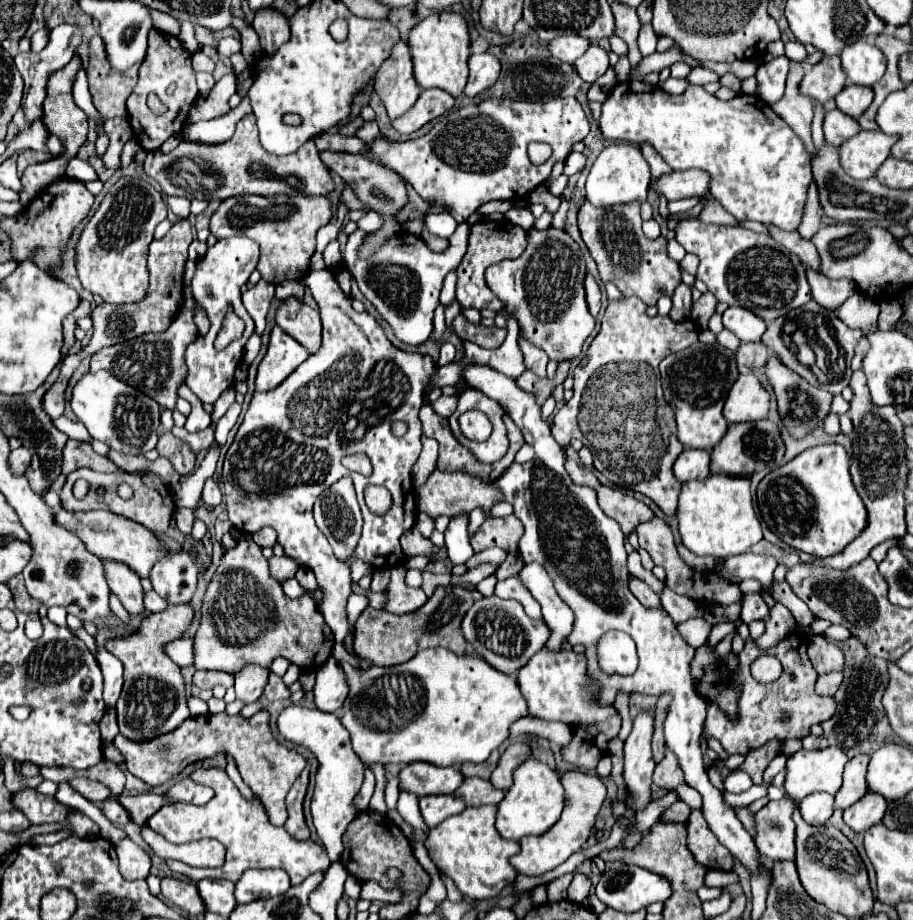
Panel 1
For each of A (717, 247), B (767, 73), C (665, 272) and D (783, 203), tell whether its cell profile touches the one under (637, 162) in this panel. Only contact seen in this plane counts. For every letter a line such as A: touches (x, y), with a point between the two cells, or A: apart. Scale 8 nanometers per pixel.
A: apart
B: apart
C: touches (611, 205)
D: touches (628, 141)

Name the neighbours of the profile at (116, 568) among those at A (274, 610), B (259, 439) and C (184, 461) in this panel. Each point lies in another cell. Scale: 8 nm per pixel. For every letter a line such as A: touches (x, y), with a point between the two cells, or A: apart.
A: apart
B: apart
C: apart

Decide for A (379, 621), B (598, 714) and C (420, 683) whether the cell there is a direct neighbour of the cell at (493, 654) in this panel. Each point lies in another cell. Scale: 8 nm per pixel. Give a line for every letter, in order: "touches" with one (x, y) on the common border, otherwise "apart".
A: touches (463, 617)
B: touches (528, 660)
C: touches (494, 666)

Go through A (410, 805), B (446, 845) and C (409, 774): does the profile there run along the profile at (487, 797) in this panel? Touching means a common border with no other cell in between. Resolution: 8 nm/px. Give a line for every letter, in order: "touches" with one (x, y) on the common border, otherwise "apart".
A: apart
B: touches (481, 805)
C: touches (459, 785)

